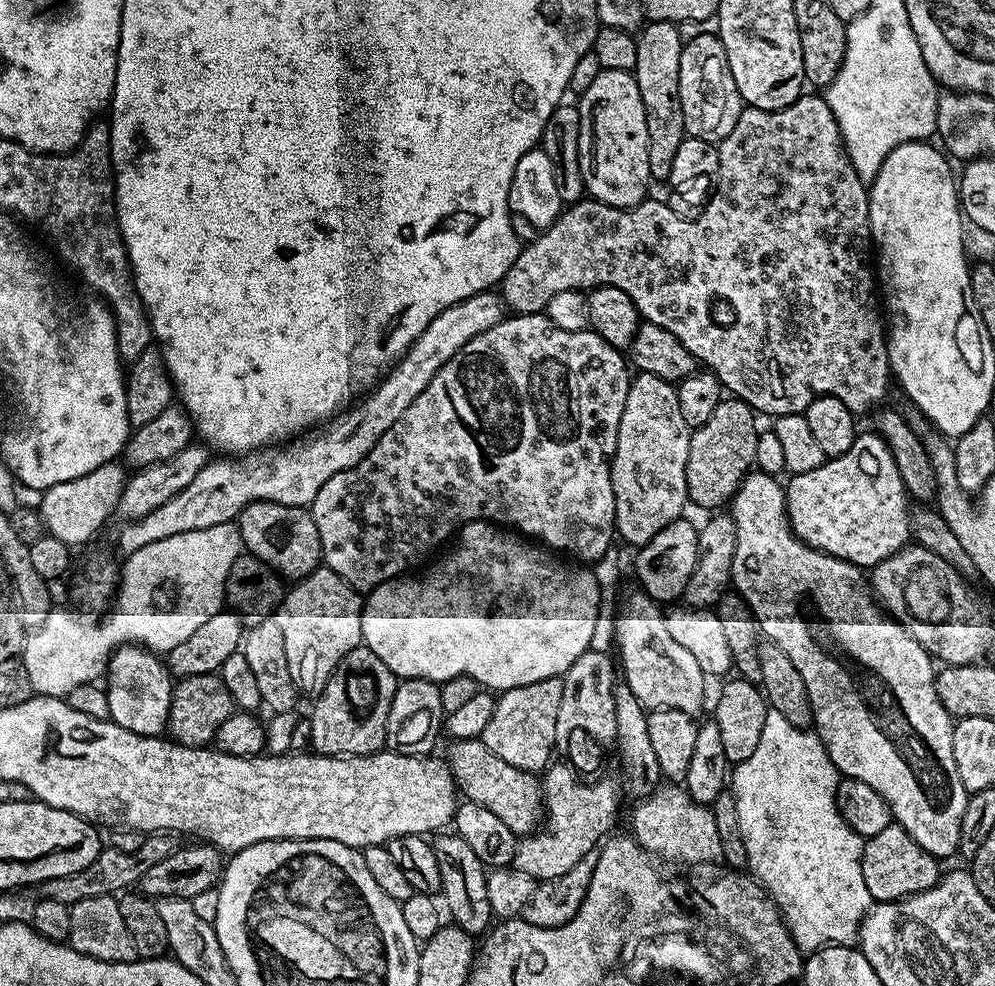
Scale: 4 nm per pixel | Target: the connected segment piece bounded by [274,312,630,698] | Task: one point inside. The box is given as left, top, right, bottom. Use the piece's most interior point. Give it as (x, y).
(519, 428)

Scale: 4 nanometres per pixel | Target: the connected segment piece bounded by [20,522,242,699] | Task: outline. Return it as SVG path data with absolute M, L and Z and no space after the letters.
M229 522L219 524L218 526L210 526L206 530L190 530L186 534L174 534L170 538L162 538L158 542L150 542L150 546L142 546L142 550L127 553L125 564L122 564L122 575L118 580L118 587L114 593L114 605L116 604L116 612L112 612L105 618L101 624L91 624L88 620L83 620L76 612L67 612L66 609L57 607L49 612L48 616L39 625L35 625L26 635L24 640L24 648L21 652L20 659L28 674L30 684L33 691L37 695L52 696L63 699L67 697L70 690L74 690L79 684L91 684L99 681L102 674L108 671L108 659L111 657L114 649L126 643L139 644L141 648L147 648L150 652L157 654L167 654L174 649L174 646L181 645L185 642L190 634L198 630L198 626L203 626L214 615L218 614L225 607L224 599L224 583L230 571L230 566L234 565L234 560L242 553L242 545L239 536L239 530L235 523Z

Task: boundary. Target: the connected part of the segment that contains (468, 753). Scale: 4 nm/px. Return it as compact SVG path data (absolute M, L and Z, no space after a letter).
M481 739L452 740L449 745L446 763L452 771L459 795L467 803L491 810L495 816L502 818L505 826L510 826L517 838L531 836L541 827L545 814L539 775L518 770L516 766L510 766L510 762L502 762L502 758L498 758L498 754L486 747Z

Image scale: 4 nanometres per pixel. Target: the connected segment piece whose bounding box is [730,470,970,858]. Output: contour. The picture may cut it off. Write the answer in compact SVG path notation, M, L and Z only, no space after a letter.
M759 470L749 471L748 475L745 476L743 482L740 484L740 488L736 491L735 496L730 501L730 515L734 526L736 527L736 545L734 546L734 566L732 567L732 583L731 587L734 592L741 597L744 604L746 605L749 612L752 613L753 617L756 618L761 633L771 643L778 645L782 650L782 654L786 654L786 658L790 658L790 662L794 662L794 666L798 670L798 674L802 674L802 682L806 682L806 694L810 694L810 706L812 707L812 724L814 725L814 731L820 740L824 744L826 754L830 754L830 762L834 762L834 766L839 770L841 777L857 780L858 782L866 782L866 786L874 786L874 790L878 790L878 794L882 794L882 798L886 798L886 802L890 806L892 811L892 818L895 823L900 824L906 830L906 834L910 834L910 838L914 838L914 842L918 842L918 846L922 846L922 850L926 850L931 856L937 858L945 858L944 856L956 856L960 851L960 834L962 832L962 814L966 814L966 802L970 793L962 786L962 778L958 778L958 766L954 766L954 738L952 737L952 726L954 723L954 717L946 710L946 706L942 706L942 702L938 698L936 693L936 674L937 669L932 668L934 665L933 657L929 656L928 651L914 639L911 632L900 624L898 621L892 619L891 616L887 615L883 608L880 607L871 587L869 581L866 579L865 573L859 568L857 564L851 564L846 562L842 558L834 558L830 554L820 552L817 548L812 548L804 540L797 538L796 533L792 531L790 522L788 521L788 503L784 497L786 488L783 483L779 484L780 481L775 475L768 475Z

